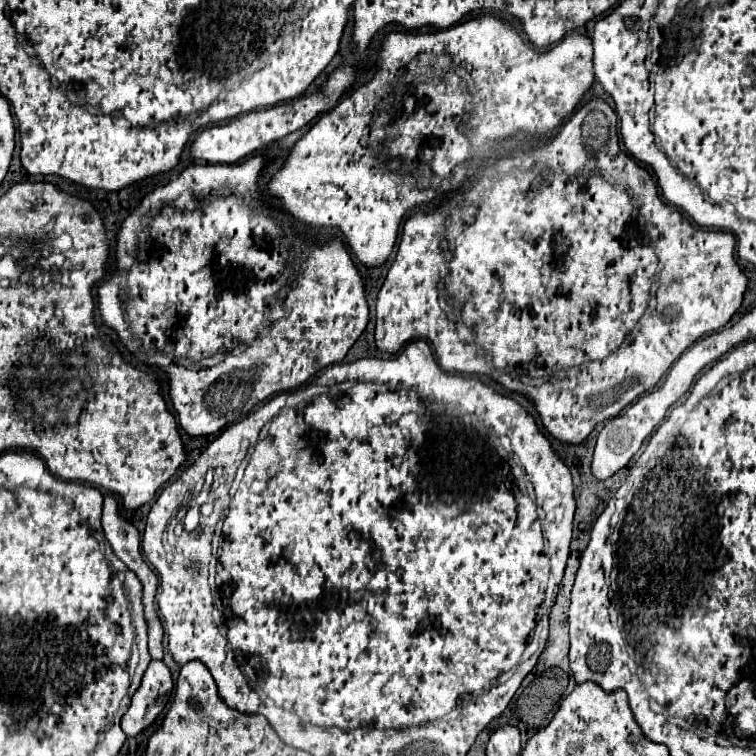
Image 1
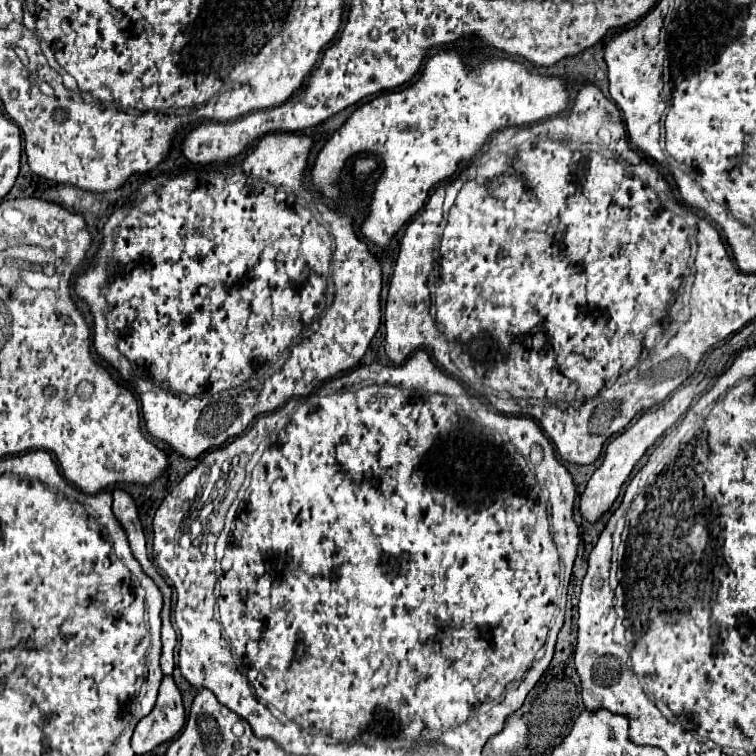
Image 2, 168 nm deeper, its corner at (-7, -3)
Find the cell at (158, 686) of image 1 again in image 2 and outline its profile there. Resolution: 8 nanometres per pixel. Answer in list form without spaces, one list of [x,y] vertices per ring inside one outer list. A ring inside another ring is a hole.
[[[164,677],[158,701],[148,717],[142,717],[132,735],[132,749],[136,755],[152,751],[156,745],[172,739],[184,725],[184,707],[180,691],[172,677]]]

